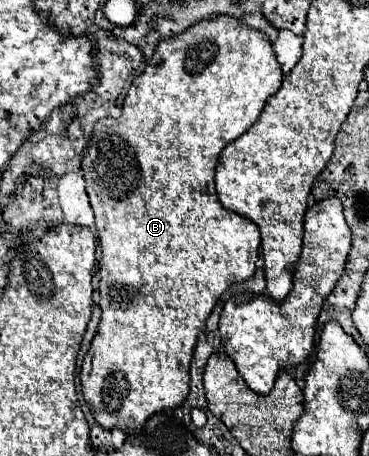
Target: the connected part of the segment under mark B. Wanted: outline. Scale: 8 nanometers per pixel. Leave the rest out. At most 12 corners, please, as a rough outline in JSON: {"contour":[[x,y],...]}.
{"contour":[[263,32],[159,40],[83,152],[103,316],[83,398],[181,406],[259,228],[221,150],[279,90]]}

